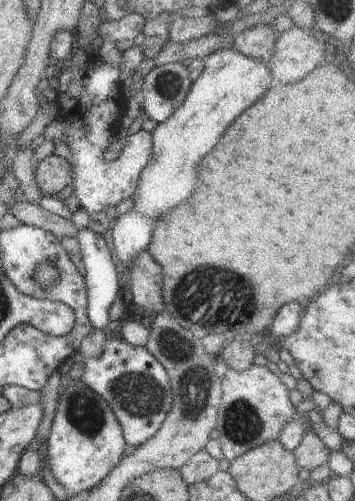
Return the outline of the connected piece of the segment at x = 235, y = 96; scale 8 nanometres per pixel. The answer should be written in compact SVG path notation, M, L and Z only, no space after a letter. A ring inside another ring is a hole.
M223 47L207 55L204 60L204 69L201 76L194 80L190 91L187 93L183 104L173 112L173 114L162 123L159 123L155 130L152 131L152 157L149 164L141 171L140 179L137 183L136 192L137 201L134 202L136 211L145 215L152 224L167 210L171 210L173 206L177 206L179 202L187 200L187 196L195 190L197 184L197 164L201 162L203 156L207 156L217 142L221 140L221 134L225 132L225 128L251 104L255 104L269 88L269 84L273 84L272 76L268 66L260 60L241 54L232 47Z

